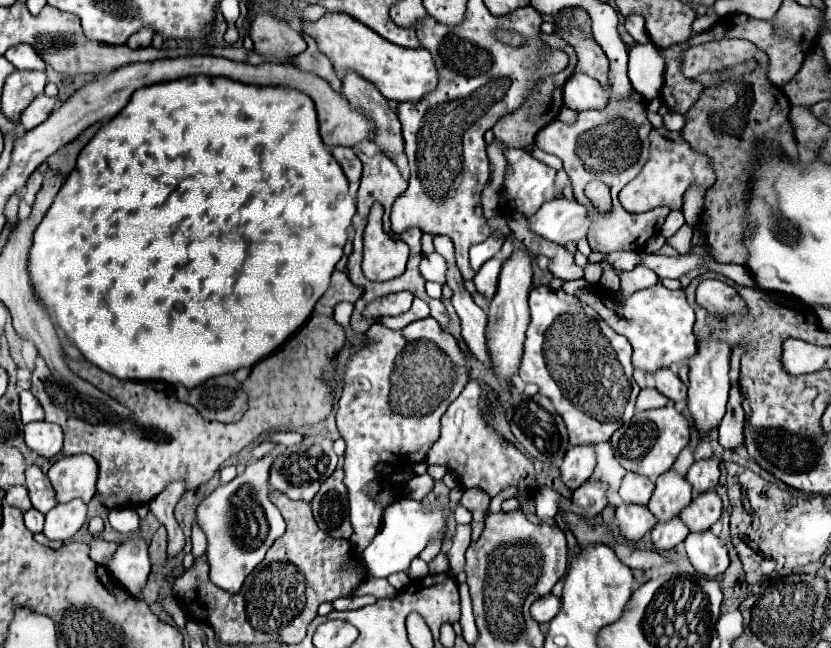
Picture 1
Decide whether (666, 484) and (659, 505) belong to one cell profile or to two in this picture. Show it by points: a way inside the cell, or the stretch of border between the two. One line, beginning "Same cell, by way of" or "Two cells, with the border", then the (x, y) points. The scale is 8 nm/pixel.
Same cell, by way of (657, 496)

